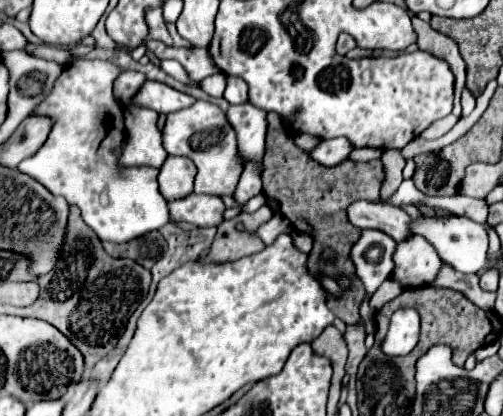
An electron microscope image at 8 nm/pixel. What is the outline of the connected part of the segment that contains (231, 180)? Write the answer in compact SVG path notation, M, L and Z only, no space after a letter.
M196 101L188 109L170 113L162 129L162 139L164 139L164 149L170 155L188 155L198 167L196 193L210 193L220 197L234 195L244 165L238 151L236 131L228 123L226 113L218 105L208 101Z

